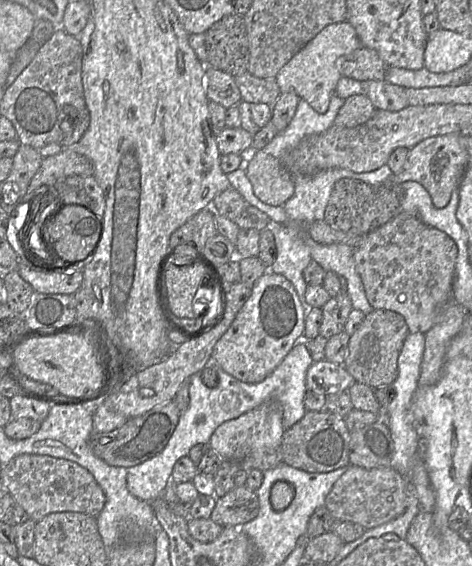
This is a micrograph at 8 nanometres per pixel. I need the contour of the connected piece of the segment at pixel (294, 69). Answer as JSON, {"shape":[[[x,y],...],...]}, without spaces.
{"shape":[[[348,21],[327,25],[279,70],[275,80],[281,92],[295,93],[322,114],[327,111],[331,95],[342,77],[339,61],[361,46],[355,28]]]}

